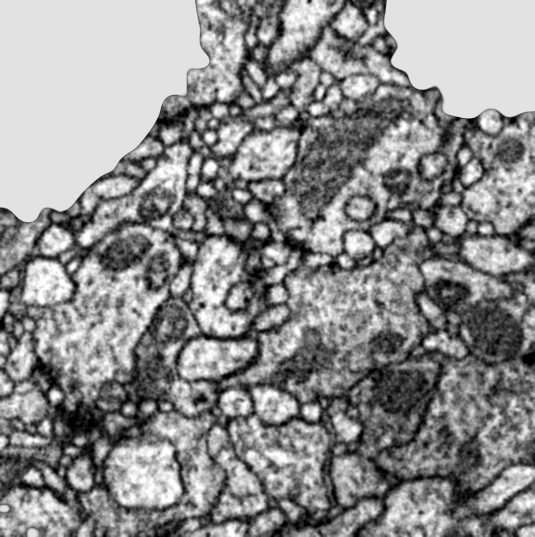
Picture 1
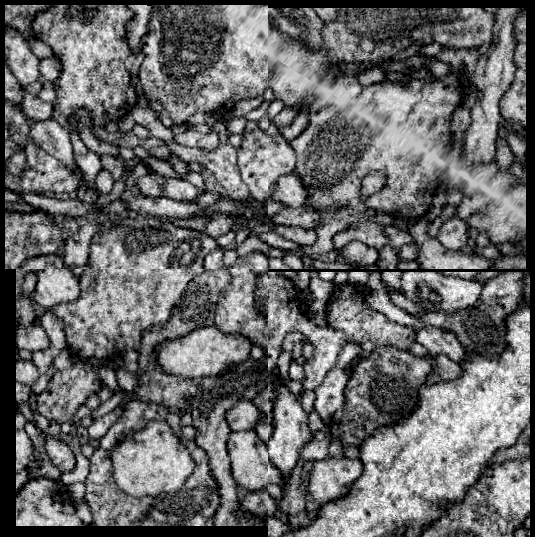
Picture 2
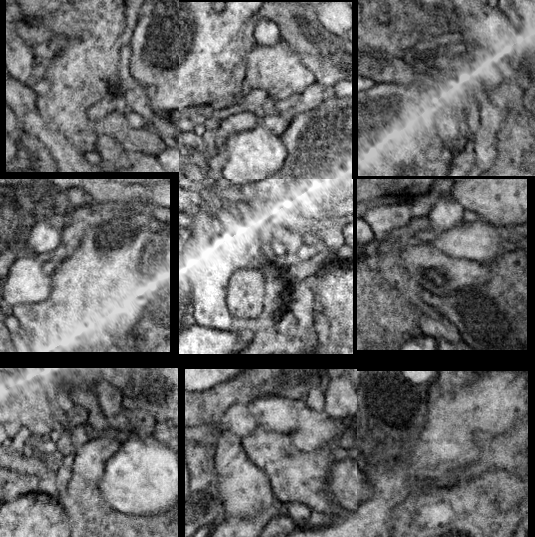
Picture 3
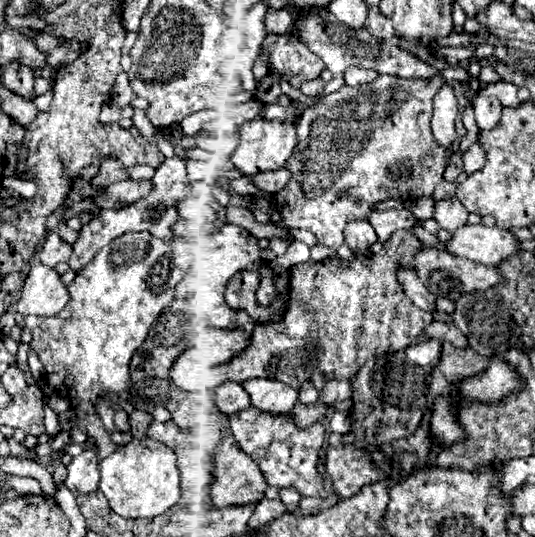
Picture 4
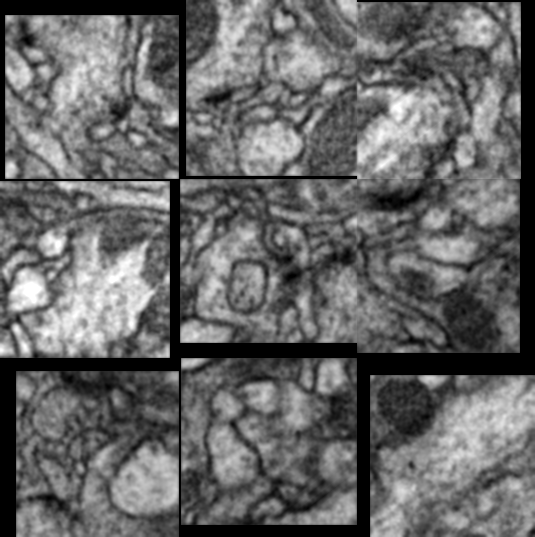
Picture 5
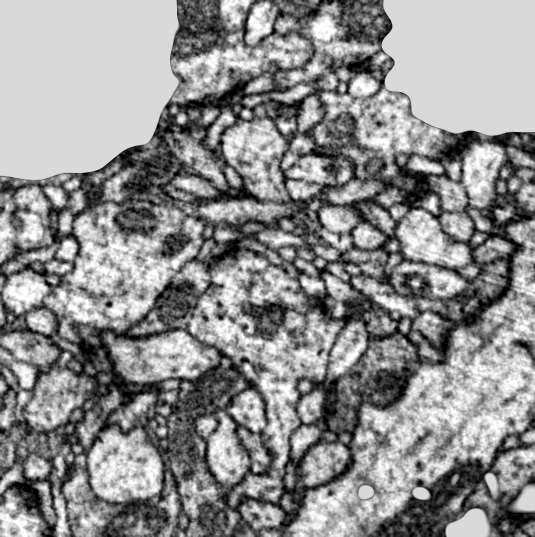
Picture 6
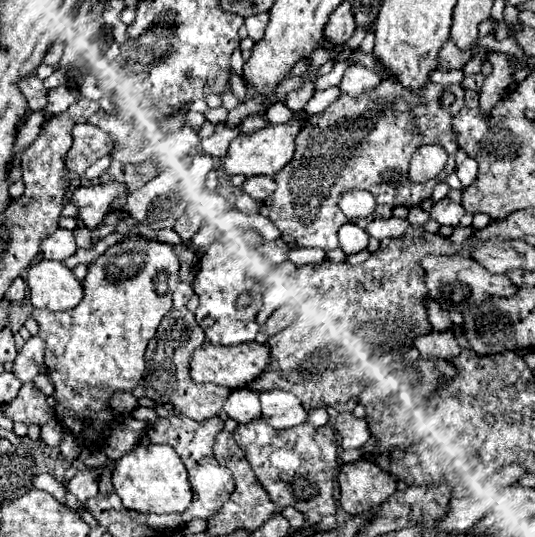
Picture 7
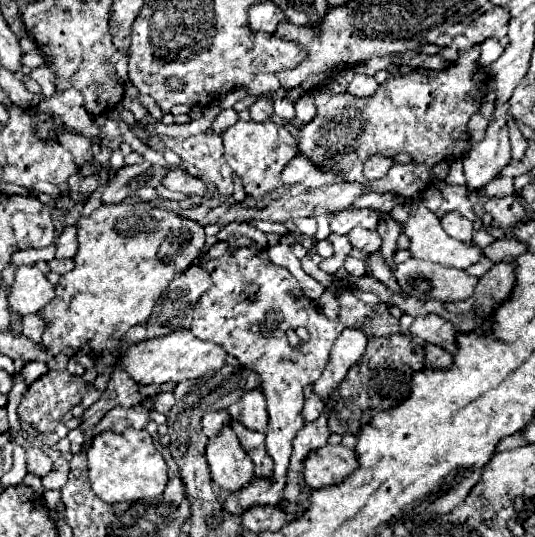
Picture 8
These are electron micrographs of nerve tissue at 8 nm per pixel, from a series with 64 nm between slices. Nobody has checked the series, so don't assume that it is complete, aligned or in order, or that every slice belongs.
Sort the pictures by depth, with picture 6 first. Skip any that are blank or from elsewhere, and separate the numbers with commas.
6, 8, 2, 5, 3, 4, 1, 7

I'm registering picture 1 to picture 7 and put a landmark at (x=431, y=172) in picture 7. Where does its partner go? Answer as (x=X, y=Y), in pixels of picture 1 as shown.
(x=436, y=177)

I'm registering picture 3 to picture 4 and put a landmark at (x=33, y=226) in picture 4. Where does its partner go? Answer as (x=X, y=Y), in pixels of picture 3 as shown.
(x=19, y=213)

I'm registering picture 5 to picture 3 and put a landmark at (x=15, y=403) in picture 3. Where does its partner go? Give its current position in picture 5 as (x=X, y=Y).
(x=29, y=411)

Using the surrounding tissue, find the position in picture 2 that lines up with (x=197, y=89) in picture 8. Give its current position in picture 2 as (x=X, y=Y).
(x=209, y=99)

